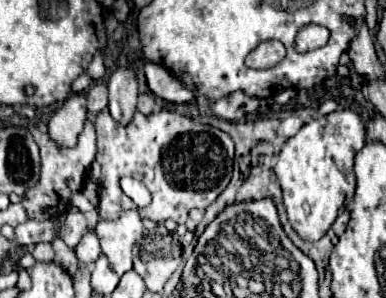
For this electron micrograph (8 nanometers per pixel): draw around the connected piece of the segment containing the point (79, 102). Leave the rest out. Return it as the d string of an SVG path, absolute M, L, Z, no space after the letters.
M71 93L69 99L49 119L51 139L59 145L73 147L77 141L77 135L83 131L85 115L87 115L85 93Z

